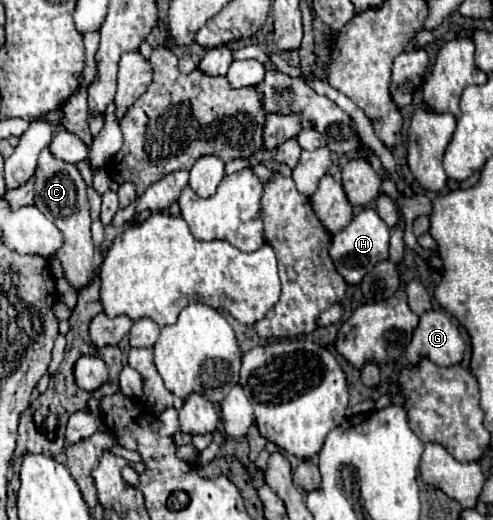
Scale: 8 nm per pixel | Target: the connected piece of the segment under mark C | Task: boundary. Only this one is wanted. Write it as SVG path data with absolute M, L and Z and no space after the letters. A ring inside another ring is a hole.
M44 149L38 159L34 203L64 235L64 247L60 247L60 251L56 253L62 265L64 279L76 291L80 291L80 287L88 287L96 271L94 271L94 243L90 239L90 207L86 197L86 185L80 171L74 165L62 159L56 159L50 153L50 149Z

